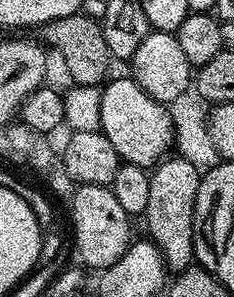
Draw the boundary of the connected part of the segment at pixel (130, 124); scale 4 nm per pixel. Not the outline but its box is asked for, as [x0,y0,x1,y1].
[99,78,175,169]

